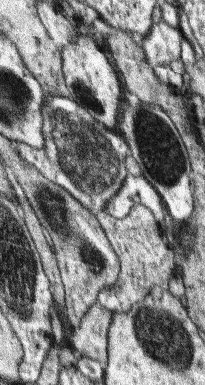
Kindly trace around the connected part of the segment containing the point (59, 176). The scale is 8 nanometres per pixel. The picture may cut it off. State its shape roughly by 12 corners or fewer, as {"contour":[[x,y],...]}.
{"contour":[[46,94],[20,158],[94,214],[126,179],[122,135]]}

